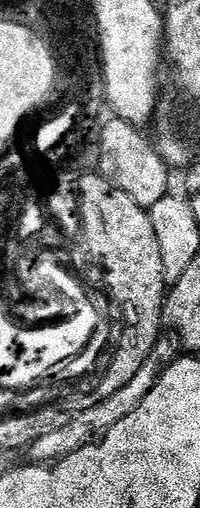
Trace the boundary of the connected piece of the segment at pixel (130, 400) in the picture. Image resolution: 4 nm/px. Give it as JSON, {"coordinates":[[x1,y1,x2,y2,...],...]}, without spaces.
{"coordinates":[[168,338,158,340,157,345,151,350,147,362,143,362,142,368,139,369,139,374,135,374,135,378,131,378,131,382,127,382,127,386,121,387,116,394,111,394,111,398,107,398,107,402,99,402,99,406,94,406,91,410,76,413,69,419,67,426,62,426,52,434,39,438,39,442,35,442,27,449,28,459,39,464,52,464,63,459,64,456,75,454,75,450,101,439,107,430,111,430,111,426,115,426,115,422,123,422,123,418,127,418,127,414,131,414,131,410,136,410,139,402,143,402,143,398,147,398,147,394,151,394,151,390,157,385,157,380,161,377,167,362,178,359,178,356,179,351,177,352,175,341,168,340]]}

